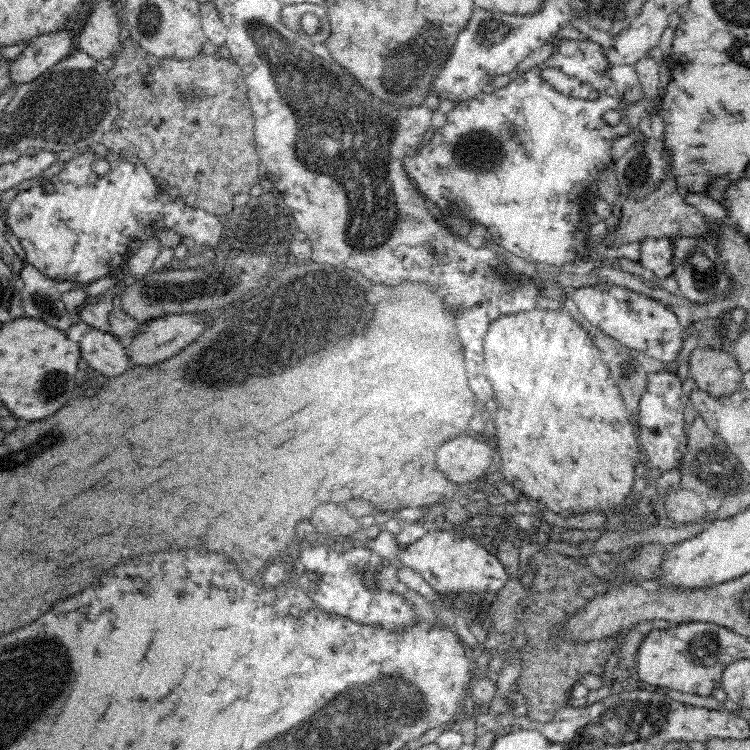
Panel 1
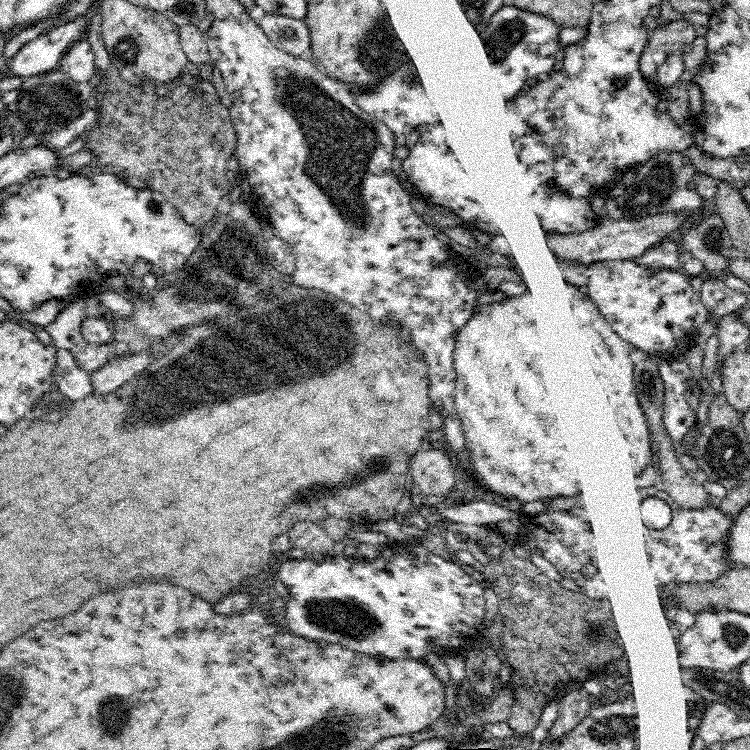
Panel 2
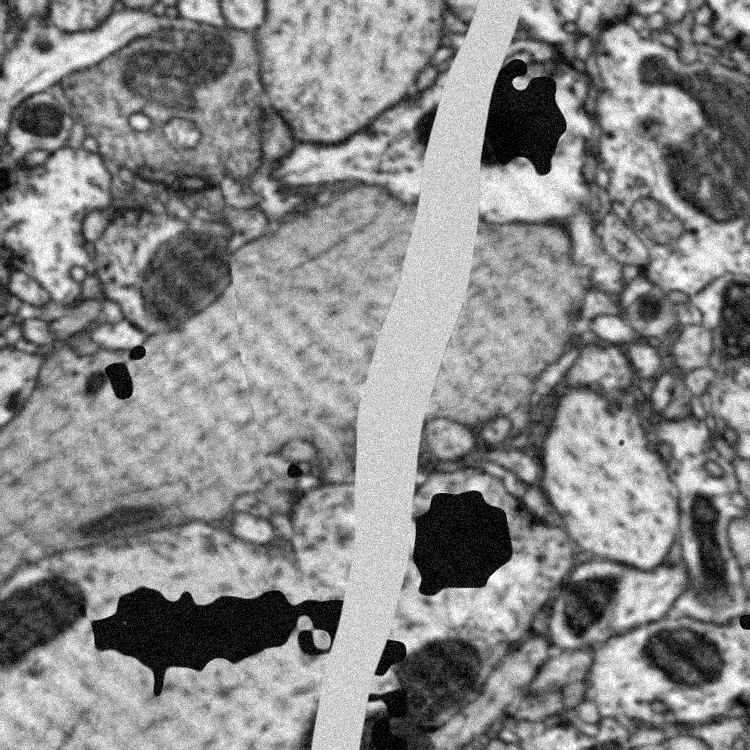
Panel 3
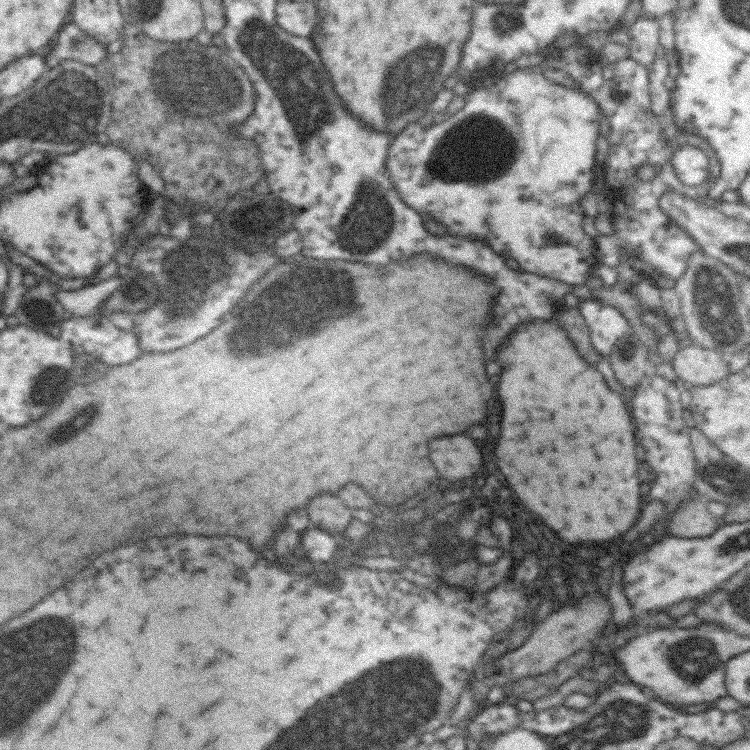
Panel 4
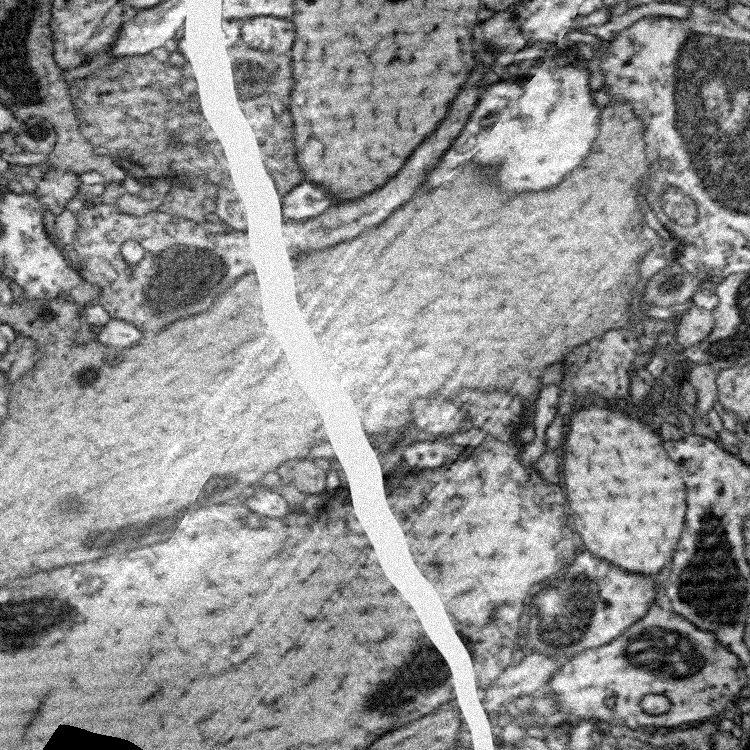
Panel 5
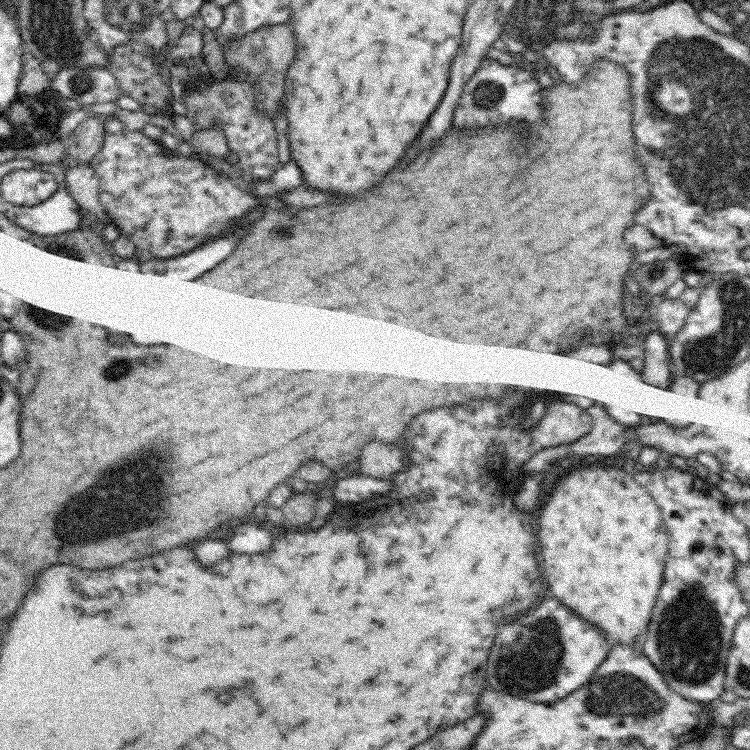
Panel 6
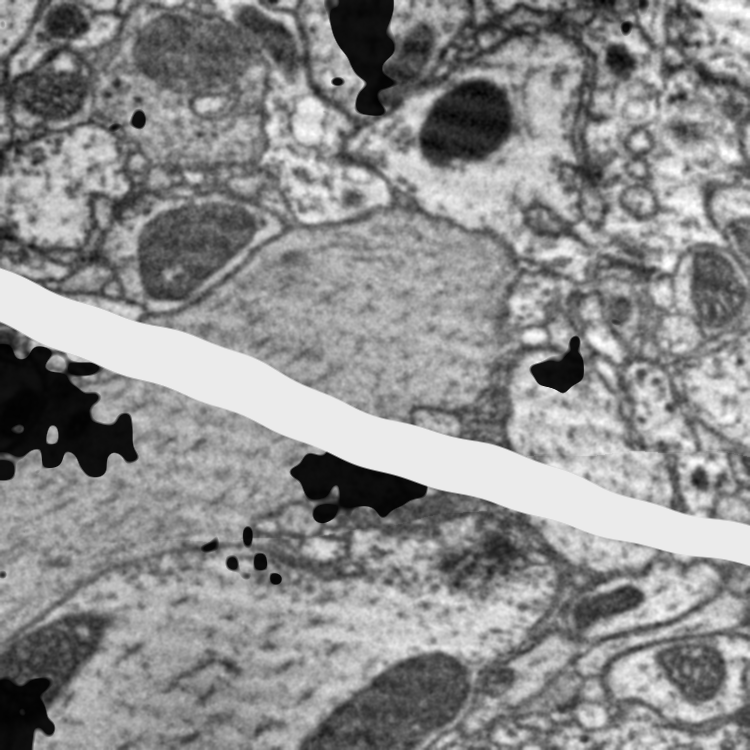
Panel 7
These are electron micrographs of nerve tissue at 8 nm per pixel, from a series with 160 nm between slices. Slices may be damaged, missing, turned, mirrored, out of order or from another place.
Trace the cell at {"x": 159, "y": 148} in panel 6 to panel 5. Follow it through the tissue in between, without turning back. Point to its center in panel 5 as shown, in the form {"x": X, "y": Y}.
{"x": 185, "y": 266}

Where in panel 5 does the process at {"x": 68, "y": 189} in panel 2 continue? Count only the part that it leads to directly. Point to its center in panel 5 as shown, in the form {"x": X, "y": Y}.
{"x": 25, "y": 254}

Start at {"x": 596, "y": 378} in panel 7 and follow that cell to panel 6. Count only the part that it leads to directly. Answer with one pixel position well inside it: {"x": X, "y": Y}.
{"x": 605, "y": 551}

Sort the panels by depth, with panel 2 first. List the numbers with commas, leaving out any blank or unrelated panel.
2, 1, 4, 7, 3, 5, 6

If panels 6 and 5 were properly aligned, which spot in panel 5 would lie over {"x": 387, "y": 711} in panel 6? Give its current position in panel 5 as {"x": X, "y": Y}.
{"x": 394, "y": 678}

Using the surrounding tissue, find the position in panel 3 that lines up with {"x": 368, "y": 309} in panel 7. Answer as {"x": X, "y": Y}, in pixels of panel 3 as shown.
{"x": 337, "y": 308}

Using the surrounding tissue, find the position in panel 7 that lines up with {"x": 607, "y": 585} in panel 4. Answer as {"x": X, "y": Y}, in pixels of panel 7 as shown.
{"x": 618, "y": 598}

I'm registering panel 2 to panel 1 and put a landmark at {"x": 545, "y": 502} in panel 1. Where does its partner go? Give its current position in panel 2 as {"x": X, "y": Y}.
{"x": 510, "y": 513}

